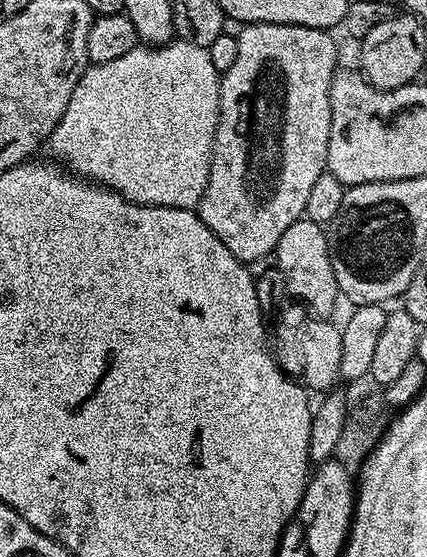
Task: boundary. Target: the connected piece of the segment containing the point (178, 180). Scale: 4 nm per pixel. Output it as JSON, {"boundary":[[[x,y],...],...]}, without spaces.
{"boundary":[[[173,40],[162,46],[150,46],[145,44],[137,44],[130,52],[126,52],[126,56],[118,56],[118,60],[106,60],[106,64],[92,64],[85,70],[83,76],[78,80],[78,84],[74,88],[74,96],[70,96],[70,104],[66,104],[66,112],[62,112],[62,120],[58,120],[58,124],[54,128],[54,132],[49,136],[46,143],[47,149],[52,149],[52,154],[57,163],[63,164],[73,175],[79,176],[85,180],[91,180],[99,185],[108,187],[109,190],[115,190],[126,200],[137,202],[139,206],[169,206],[170,208],[178,208],[179,210],[195,211],[202,200],[202,192],[206,188],[206,180],[210,176],[210,164],[212,163],[212,146],[216,142],[216,125],[220,119],[220,80],[221,74],[214,68],[214,63],[210,61],[207,49],[198,44],[190,44],[189,42],[181,42]]]}

